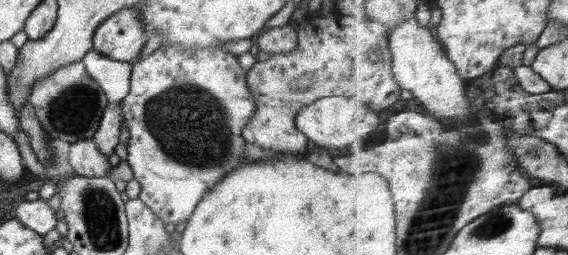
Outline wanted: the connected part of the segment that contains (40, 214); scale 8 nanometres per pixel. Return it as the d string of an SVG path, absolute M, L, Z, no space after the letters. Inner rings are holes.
M46 199L25 200L16 208L16 219L43 238L54 230L59 222L55 212Z

